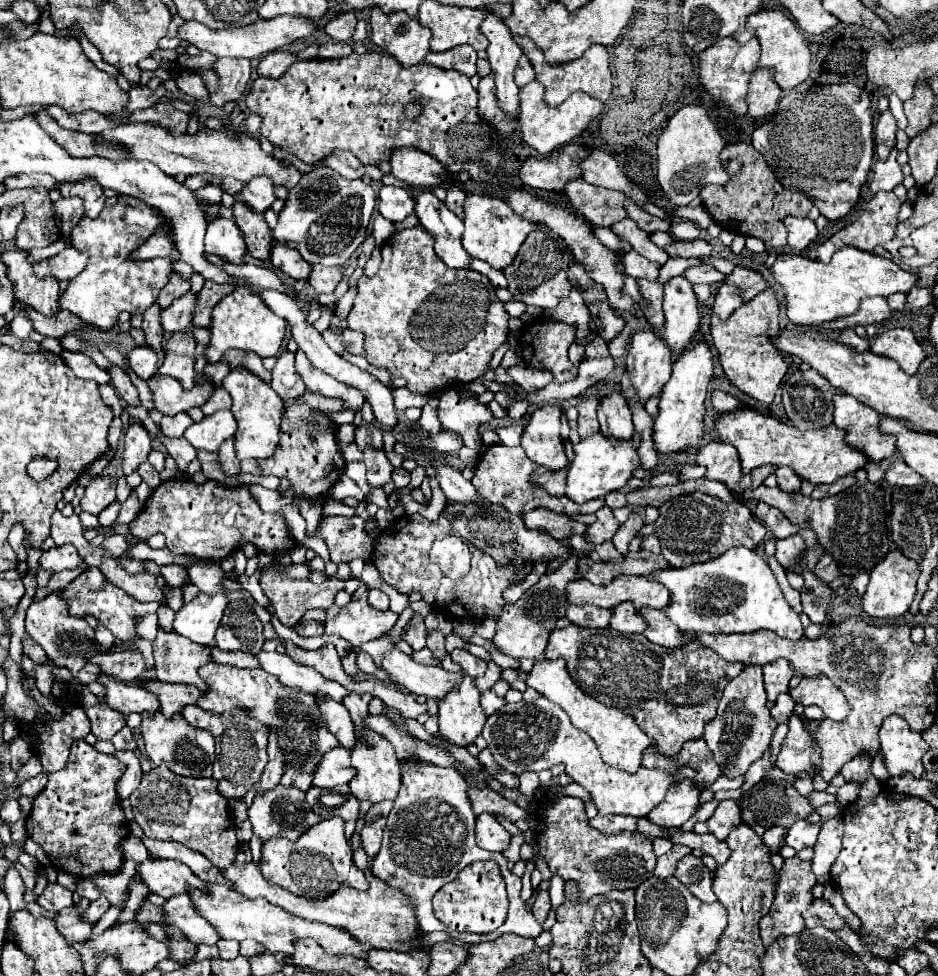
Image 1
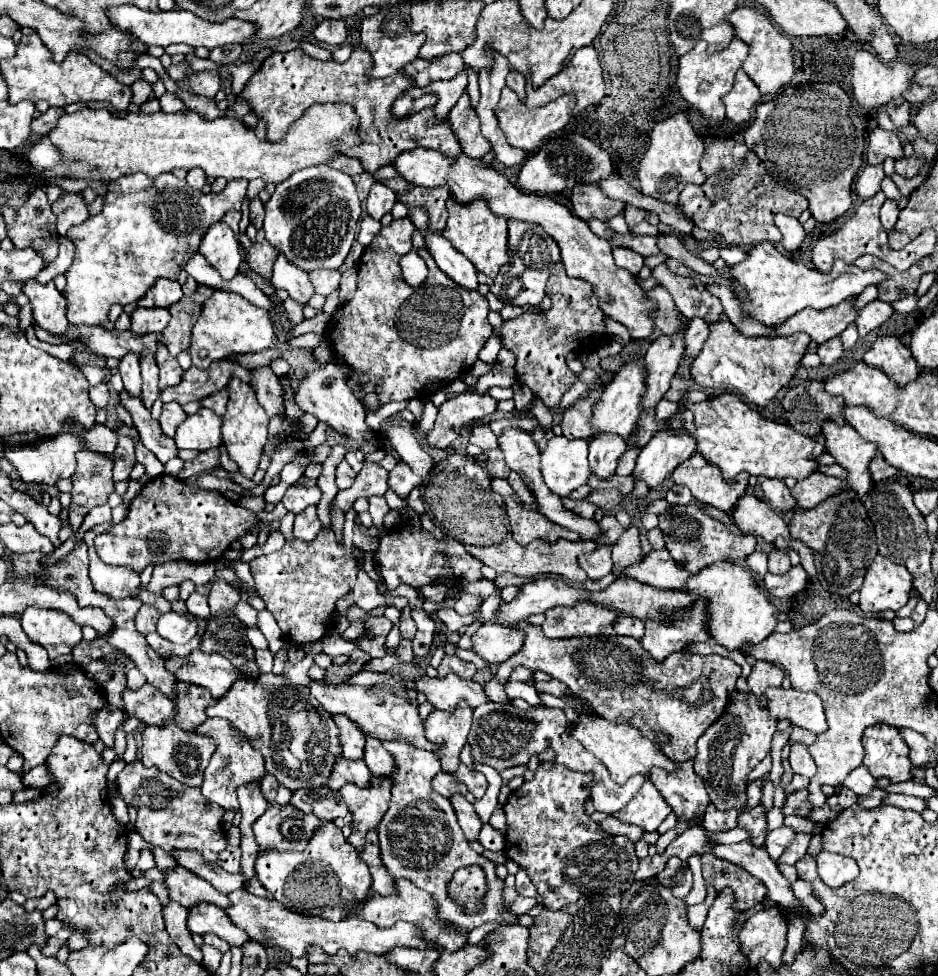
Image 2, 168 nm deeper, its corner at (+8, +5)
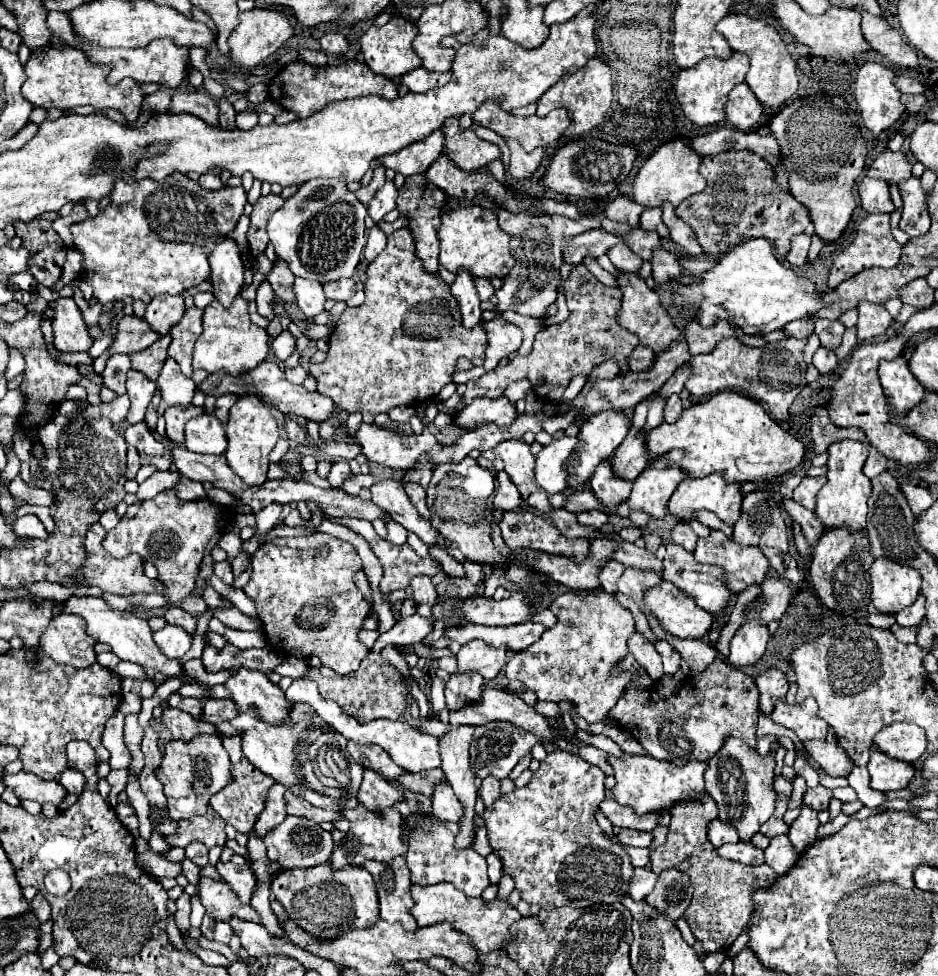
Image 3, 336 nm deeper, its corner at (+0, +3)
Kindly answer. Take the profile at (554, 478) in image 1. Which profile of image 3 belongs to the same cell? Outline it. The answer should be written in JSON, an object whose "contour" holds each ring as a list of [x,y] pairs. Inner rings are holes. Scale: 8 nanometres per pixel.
{"contour":[[[496,472],[496,482],[498,482],[498,488],[496,488],[496,496],[494,496],[494,508],[504,510],[504,506],[520,506],[522,504],[522,498],[520,498],[516,486],[512,486],[510,478],[504,472]]]}

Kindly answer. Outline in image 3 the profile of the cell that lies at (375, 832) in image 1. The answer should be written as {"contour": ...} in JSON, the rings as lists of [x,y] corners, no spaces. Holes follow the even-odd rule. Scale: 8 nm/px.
{"contour":[[[394,858],[390,864],[368,860],[368,862],[364,862],[362,868],[366,868],[376,882],[376,892],[378,892],[378,902],[380,902],[380,918],[386,922],[400,922],[406,930],[416,932],[418,924],[416,924],[416,920],[412,920],[412,914],[410,914],[414,900],[410,896],[410,870],[406,866],[406,860]]]}

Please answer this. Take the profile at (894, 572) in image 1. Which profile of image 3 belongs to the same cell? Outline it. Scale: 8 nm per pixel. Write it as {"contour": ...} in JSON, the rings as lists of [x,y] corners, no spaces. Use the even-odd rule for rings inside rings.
{"contour":[[[878,558],[870,566],[872,602],[880,612],[898,614],[916,602],[920,574],[910,566],[900,566],[888,558]]]}

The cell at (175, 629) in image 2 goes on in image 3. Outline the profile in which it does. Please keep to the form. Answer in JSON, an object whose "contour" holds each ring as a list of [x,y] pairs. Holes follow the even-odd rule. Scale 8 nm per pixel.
{"contour":[[[166,624],[162,630],[154,632],[154,644],[162,650],[166,658],[180,660],[190,650],[192,636],[184,634],[184,630],[180,630],[178,626]]]}

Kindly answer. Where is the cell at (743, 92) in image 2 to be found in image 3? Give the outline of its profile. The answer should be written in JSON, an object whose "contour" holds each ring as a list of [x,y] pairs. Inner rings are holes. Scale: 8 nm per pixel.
{"contour":[[[746,82],[738,84],[730,94],[726,102],[726,120],[734,124],[738,130],[748,130],[752,128],[760,116],[762,116],[762,106],[756,102],[756,96],[748,88]]]}

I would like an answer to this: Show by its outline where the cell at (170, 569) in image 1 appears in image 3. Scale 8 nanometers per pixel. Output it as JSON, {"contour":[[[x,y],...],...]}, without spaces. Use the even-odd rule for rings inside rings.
{"contour":[[[192,594],[192,596],[188,596],[188,598],[180,604],[180,608],[186,610],[188,614],[192,614],[194,618],[198,618],[198,616],[202,616],[202,612],[204,612],[208,606],[206,606],[206,602],[202,600],[202,596]]]}

